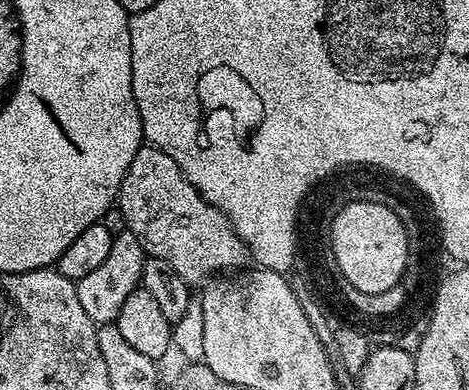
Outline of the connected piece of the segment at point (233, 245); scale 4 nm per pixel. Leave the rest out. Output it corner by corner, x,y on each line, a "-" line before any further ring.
150,145
137,149
137,157
133,157
133,165
129,165
119,186
117,206
125,213
127,230
141,241
144,256
173,265
189,285
206,284
216,273
234,272
248,262
247,247
225,213
205,201
181,173
177,161
161,149

